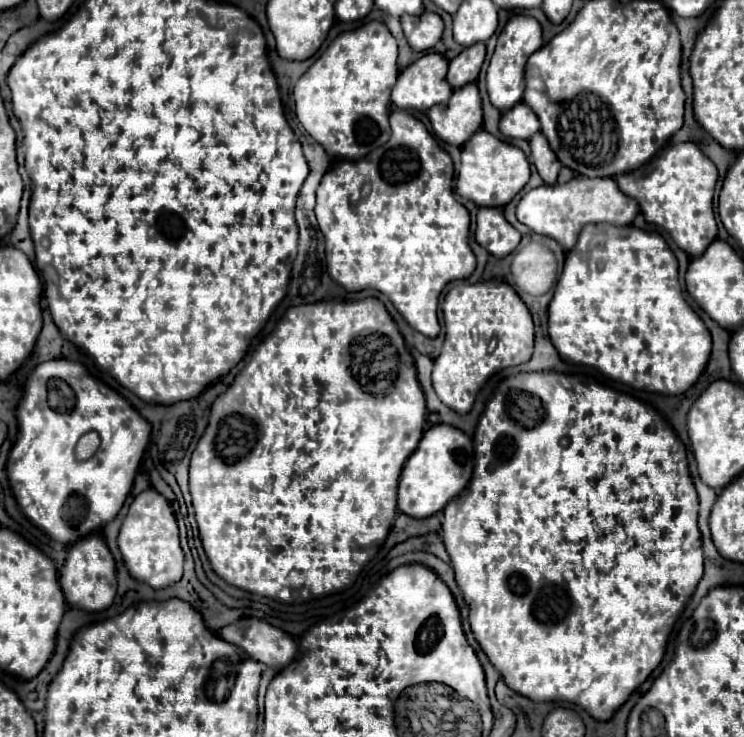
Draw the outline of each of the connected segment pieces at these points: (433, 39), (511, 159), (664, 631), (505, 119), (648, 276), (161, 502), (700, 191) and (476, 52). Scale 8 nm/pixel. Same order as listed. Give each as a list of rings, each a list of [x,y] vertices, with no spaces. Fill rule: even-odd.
[[[424,11],[418,17],[402,15],[400,23],[402,23],[402,29],[404,29],[406,41],[414,51],[432,49],[440,41],[442,31],[444,31],[444,23],[442,23],[440,15],[428,13],[428,11]]]
[[[478,129],[470,141],[462,145],[462,165],[456,179],[456,193],[474,201],[478,207],[504,207],[528,183],[530,163],[522,149],[496,139],[486,129]]]
[[[544,371],[544,373],[518,373],[514,377],[504,379],[498,385],[496,395],[490,399],[490,403],[486,405],[486,411],[482,413],[482,417],[478,421],[478,427],[476,427],[476,433],[474,433],[474,449],[476,449],[476,465],[474,465],[474,475],[472,475],[470,487],[460,497],[452,499],[442,511],[444,513],[442,541],[444,541],[444,547],[446,547],[448,555],[450,555],[450,559],[452,559],[452,565],[454,565],[454,571],[456,571],[456,583],[462,589],[464,599],[466,599],[466,603],[470,607],[470,627],[474,631],[474,637],[480,643],[482,651],[488,655],[490,663],[500,671],[500,675],[504,677],[506,685],[510,689],[514,689],[516,693],[520,693],[520,695],[524,695],[524,697],[528,697],[532,701],[570,701],[570,703],[580,705],[584,711],[590,711],[590,715],[594,719],[608,721],[614,715],[614,711],[624,705],[624,701],[632,695],[632,691],[636,687],[640,687],[648,679],[648,675],[660,665],[664,657],[664,647],[666,647],[668,635],[670,635],[670,631],[674,627],[674,621],[676,621],[678,613],[686,607],[688,599],[692,597],[694,589],[696,589],[696,585],[698,585],[698,581],[700,581],[700,577],[704,573],[704,555],[698,528],[699,500],[694,483],[690,479],[688,461],[686,461],[686,447],[678,439],[678,435],[670,427],[670,423],[664,421],[664,417],[654,407],[644,405],[644,403],[636,401],[630,395],[618,393],[618,391],[602,387],[602,385],[584,385],[574,376],[556,373],[556,371]]]
[[[518,103],[514,109],[502,113],[500,131],[502,131],[504,137],[530,139],[534,133],[540,131],[540,121],[538,121],[536,113],[528,105]]]
[[[590,225],[582,229],[576,247],[566,255],[562,275],[548,307],[548,333],[564,361],[594,367],[614,381],[662,395],[688,391],[704,371],[712,349],[712,339],[704,321],[682,297],[674,253],[660,233],[646,233],[634,227]]]
[[[154,489],[142,491],[130,505],[118,535],[118,547],[130,575],[154,589],[164,589],[182,579],[184,553],[180,549],[178,525],[170,503]]]
[[[678,143],[664,149],[660,157],[654,157],[640,169],[618,175],[616,183],[624,195],[638,201],[648,223],[668,231],[682,251],[690,257],[698,257],[718,233],[712,205],[716,179],[716,165],[694,143]]]
[[[476,43],[472,47],[466,47],[460,55],[456,55],[450,61],[450,71],[448,71],[448,83],[458,89],[466,83],[476,81],[480,67],[484,63],[484,55],[486,55],[486,45],[484,43]]]

